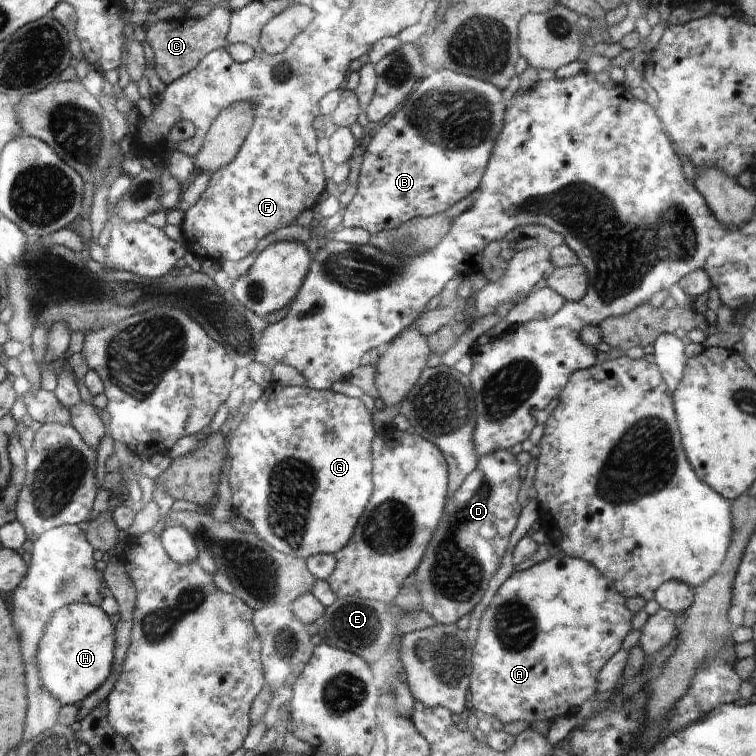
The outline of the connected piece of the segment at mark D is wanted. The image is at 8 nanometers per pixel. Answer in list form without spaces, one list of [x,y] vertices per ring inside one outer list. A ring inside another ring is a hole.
[[[498,449],[479,459],[477,468],[459,486],[459,490],[448,496],[448,518],[444,518],[444,526],[440,526],[440,534],[436,534],[436,542],[432,542],[428,558],[424,558],[424,566],[416,570],[422,608],[428,610],[438,623],[455,624],[482,600],[490,579],[507,553],[510,535],[520,516],[518,490],[522,484],[516,458],[508,450]]]

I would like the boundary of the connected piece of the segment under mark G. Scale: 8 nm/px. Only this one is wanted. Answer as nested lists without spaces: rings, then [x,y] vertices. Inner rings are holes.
[[[272,382],[264,390],[264,394],[250,406],[246,418],[242,424],[234,430],[234,436],[230,439],[229,452],[229,485],[232,493],[232,512],[234,515],[243,516],[253,527],[256,534],[263,538],[271,547],[277,551],[294,555],[296,558],[307,559],[320,553],[338,553],[343,549],[352,534],[366,504],[373,493],[372,469],[373,454],[372,441],[380,434],[376,434],[376,418],[372,418],[372,410],[368,409],[368,402],[361,401],[361,398],[349,397],[348,394],[337,393],[333,390],[316,390],[310,387],[286,386]]]

